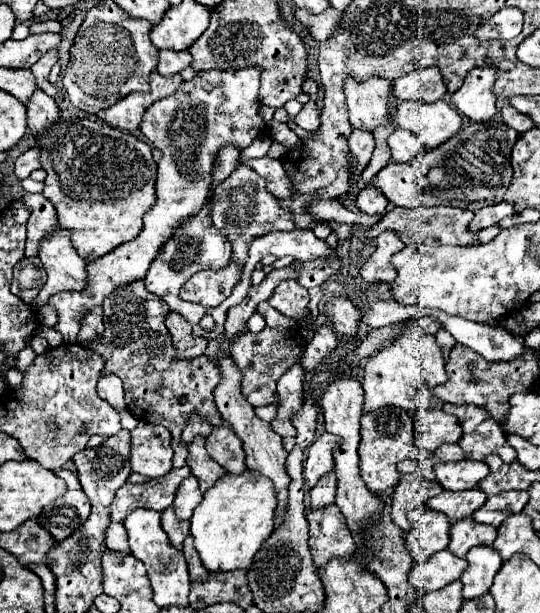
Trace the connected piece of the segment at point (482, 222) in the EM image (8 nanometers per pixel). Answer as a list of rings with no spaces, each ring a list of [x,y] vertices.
[[[501,202],[501,204],[495,204],[495,206],[485,206],[485,208],[475,212],[475,220],[471,222],[469,228],[471,230],[489,228],[489,226],[499,224],[503,218],[509,218],[509,216],[515,216],[515,214],[517,214],[517,210],[509,202]]]

